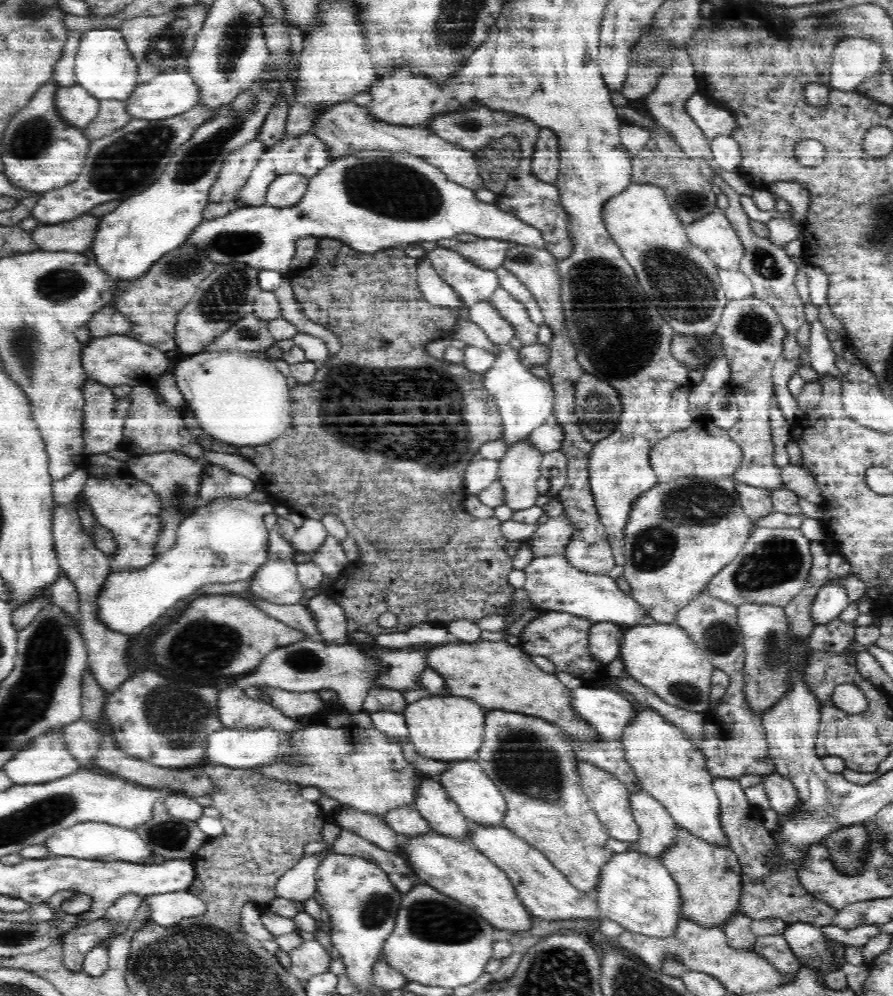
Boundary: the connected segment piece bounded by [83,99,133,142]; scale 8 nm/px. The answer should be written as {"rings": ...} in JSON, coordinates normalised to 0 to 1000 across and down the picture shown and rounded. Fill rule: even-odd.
{"rings":[[[112,100],[108,118],[93,131],[100,143],[124,136],[130,130],[139,129],[149,117],[143,114],[140,101]]]}

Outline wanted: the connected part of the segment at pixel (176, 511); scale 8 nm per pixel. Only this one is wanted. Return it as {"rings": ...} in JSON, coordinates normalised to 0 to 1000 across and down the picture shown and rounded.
{"rings":[[[197,453],[151,457],[141,465],[142,476],[170,489],[180,504],[181,509],[177,518],[180,521],[180,530],[177,531],[175,546],[171,547],[172,564],[174,561],[181,560],[196,548],[202,526],[226,508],[223,500],[224,487],[237,466],[232,459],[218,460],[211,458],[209,455]]]}

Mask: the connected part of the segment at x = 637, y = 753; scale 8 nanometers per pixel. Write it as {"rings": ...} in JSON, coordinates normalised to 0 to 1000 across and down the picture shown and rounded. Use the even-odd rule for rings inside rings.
{"rings":[[[712,711],[712,722],[697,735],[694,745],[702,767],[710,772],[720,793],[739,805],[759,830],[795,847],[817,850],[806,822],[806,802],[797,787],[791,760],[775,748],[765,733],[748,726],[732,712]]]}

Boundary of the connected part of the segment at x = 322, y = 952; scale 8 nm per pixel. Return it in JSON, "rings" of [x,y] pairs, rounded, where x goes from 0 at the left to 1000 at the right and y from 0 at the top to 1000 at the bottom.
{"rings":[[[354,943],[340,945],[334,952],[324,956],[325,976],[335,983],[345,984],[348,980],[365,976],[373,965],[363,949]]]}

